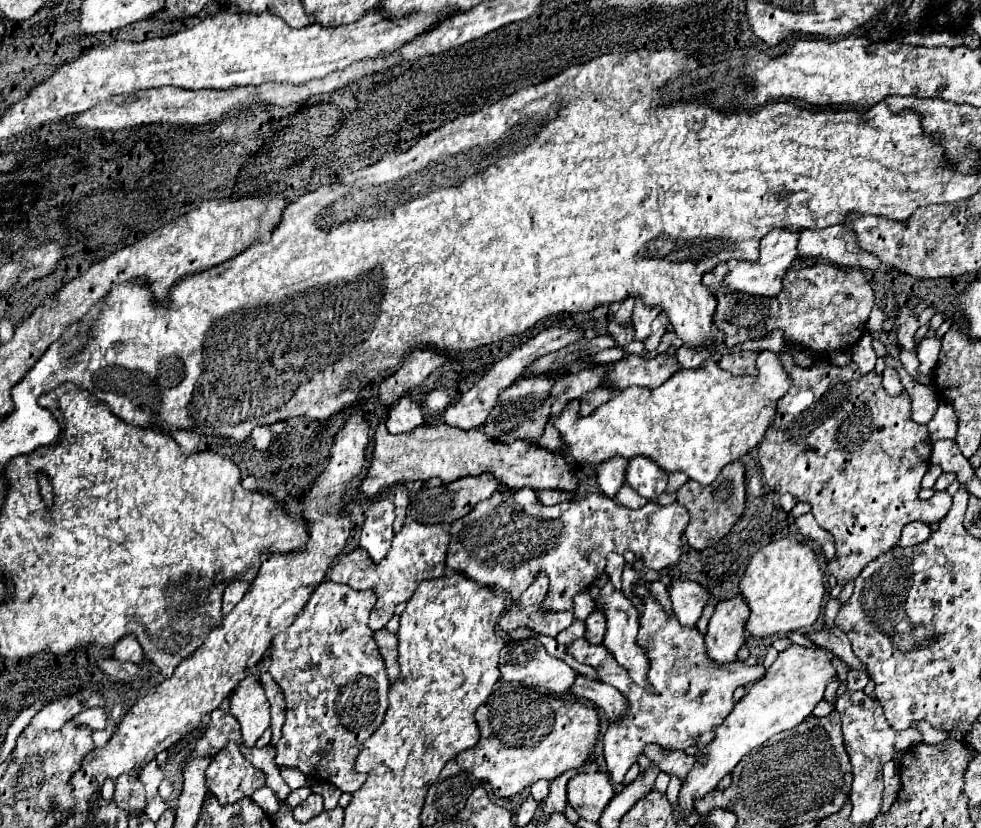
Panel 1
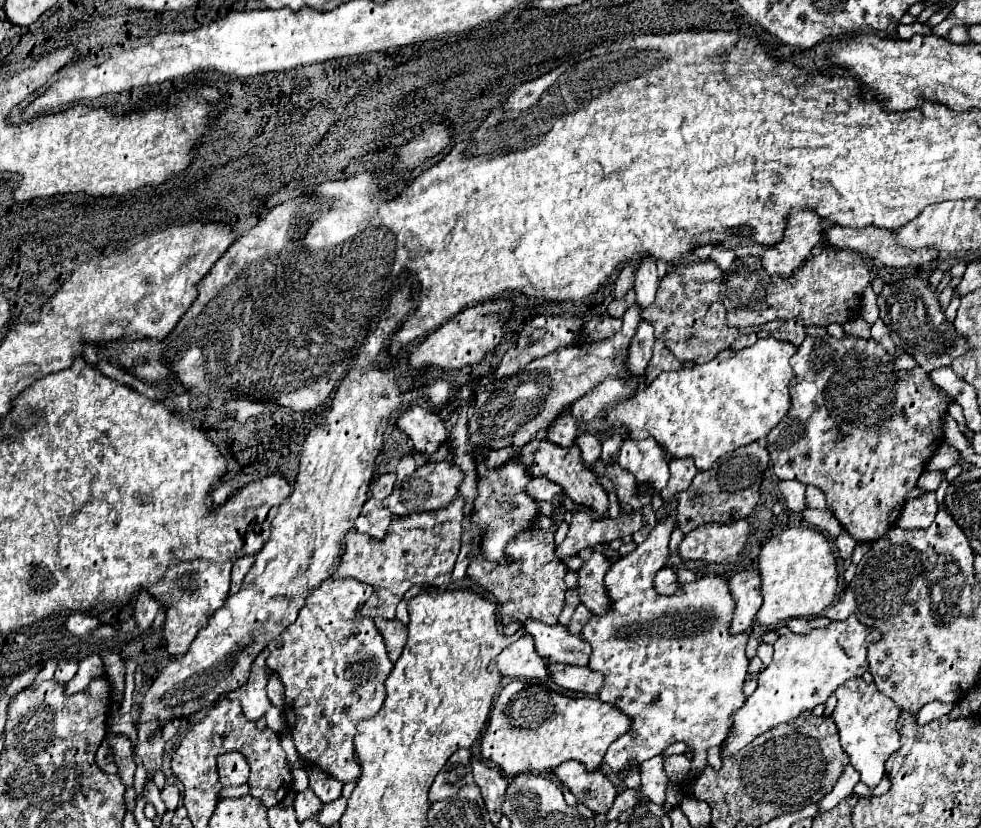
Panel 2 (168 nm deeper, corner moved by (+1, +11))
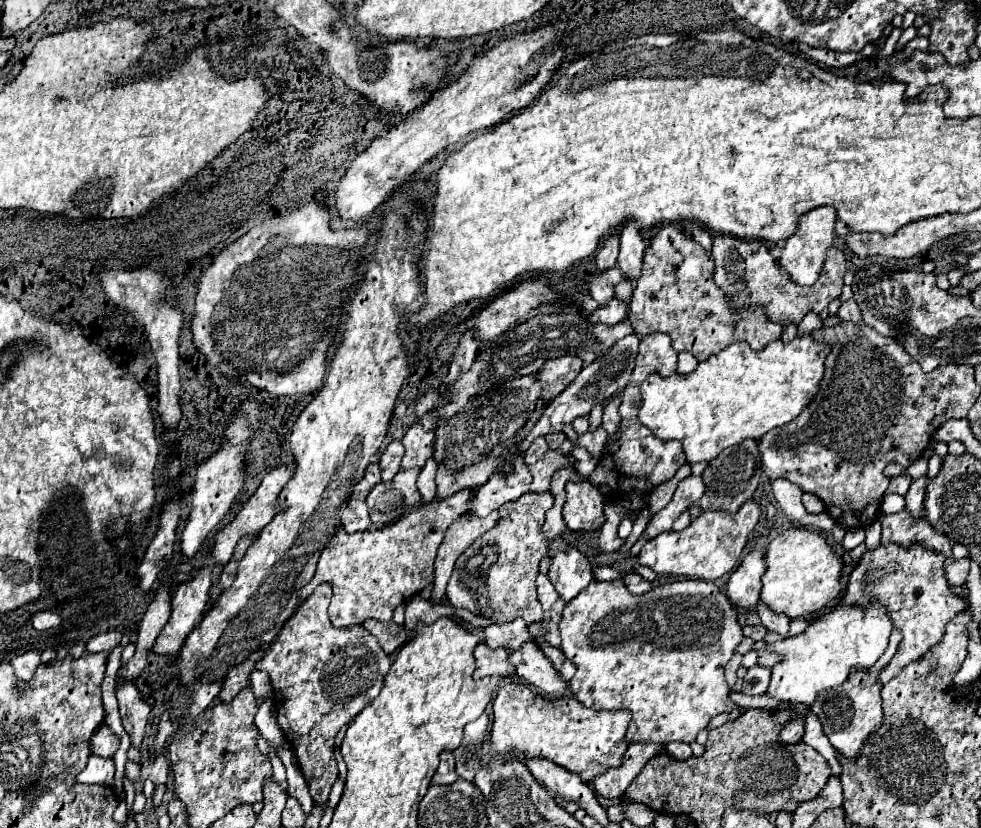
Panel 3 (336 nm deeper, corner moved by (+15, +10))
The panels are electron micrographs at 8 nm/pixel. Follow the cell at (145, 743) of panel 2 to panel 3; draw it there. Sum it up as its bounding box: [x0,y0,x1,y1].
[116,682,150,748]

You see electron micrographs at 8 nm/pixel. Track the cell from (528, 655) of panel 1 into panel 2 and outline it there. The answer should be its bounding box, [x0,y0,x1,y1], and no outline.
[496,635,548,679]

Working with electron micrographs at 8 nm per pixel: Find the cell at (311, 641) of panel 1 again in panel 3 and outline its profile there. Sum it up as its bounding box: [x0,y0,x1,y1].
[256,584,390,806]

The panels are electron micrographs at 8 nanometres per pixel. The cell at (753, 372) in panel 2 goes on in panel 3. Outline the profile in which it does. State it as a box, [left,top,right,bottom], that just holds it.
[640,334,830,462]

